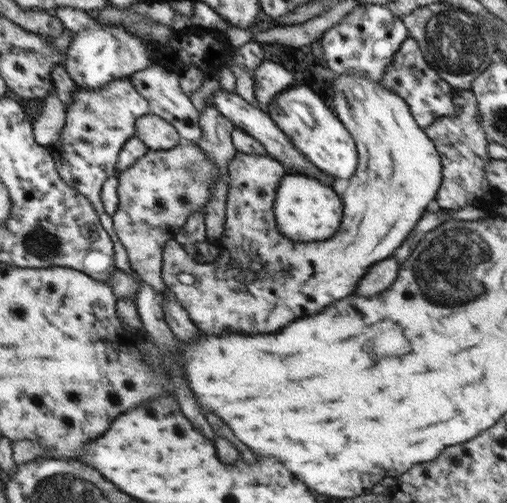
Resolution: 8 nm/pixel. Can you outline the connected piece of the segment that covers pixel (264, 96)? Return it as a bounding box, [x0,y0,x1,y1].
[254,61,295,107]

